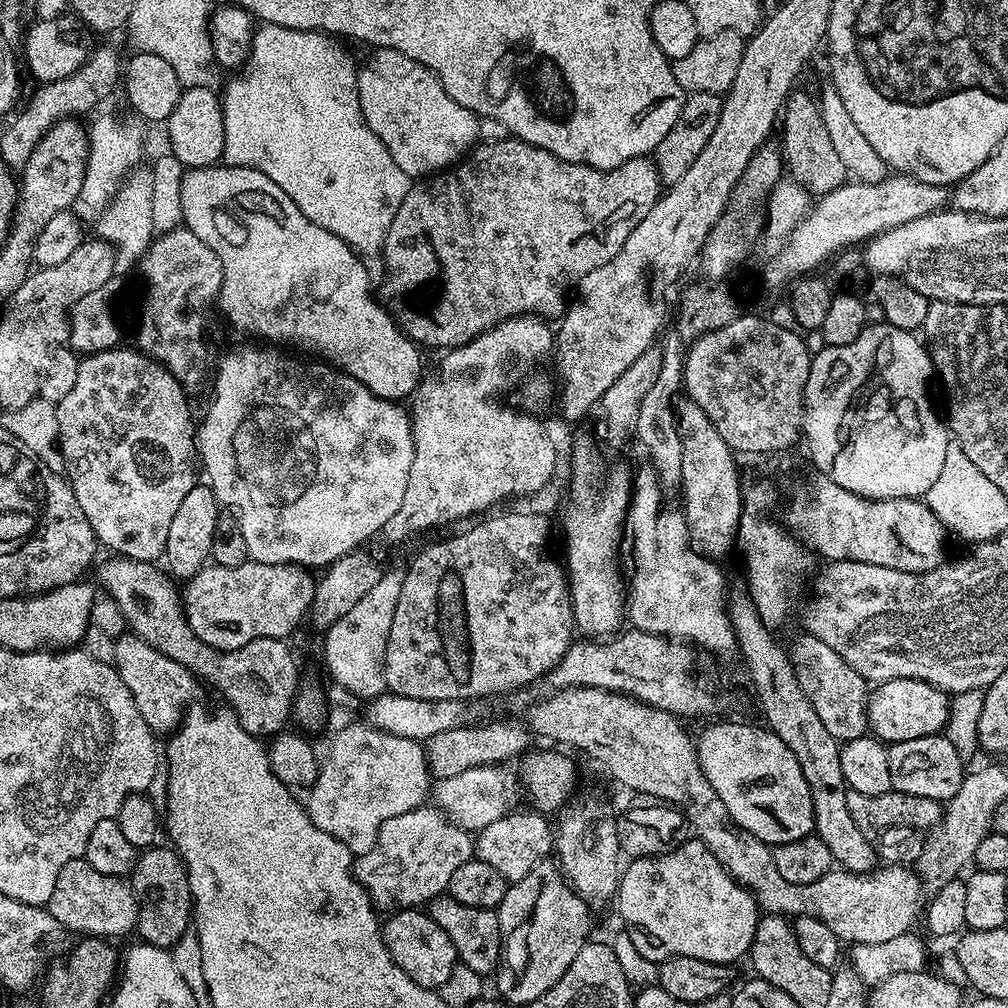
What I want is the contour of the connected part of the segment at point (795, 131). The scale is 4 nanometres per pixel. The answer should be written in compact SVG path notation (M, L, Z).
M793 90L784 99L782 109L782 126L784 133L780 140L784 143L782 147L782 164L787 175L817 197L825 196L830 190L842 186L848 179L849 174L846 166L838 159L833 144L830 142L826 125L822 122L820 106L815 95L808 92Z

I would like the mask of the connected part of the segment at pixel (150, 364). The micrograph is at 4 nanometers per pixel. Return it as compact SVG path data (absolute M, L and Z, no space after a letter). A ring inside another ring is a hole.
M117 347L110 352L98 352L79 361L78 382L74 382L74 390L70 390L70 394L66 394L66 398L62 398L56 405L59 447L65 462L66 480L71 484L74 498L78 498L78 506L82 506L82 514L86 514L86 522L90 522L97 541L103 547L105 544L112 551L109 553L117 557L156 562L163 557L166 550L166 538L170 535L170 522L174 519L182 498L186 498L186 494L190 494L190 490L194 490L198 483L198 477L196 477L196 472L198 476L197 425L194 423L194 416L192 420L192 408L188 405L189 393L180 380L174 378L174 374L170 374L167 368L157 364L155 360L148 359L147 356L131 347L130 349L124 347Z

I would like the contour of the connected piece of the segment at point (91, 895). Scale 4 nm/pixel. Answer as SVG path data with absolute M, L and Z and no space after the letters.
M87 859L72 860L58 873L58 882L54 886L54 894L50 894L46 905L48 911L62 922L62 926L69 933L81 932L81 937L98 936L101 938L113 938L112 936L124 936L135 929L138 918L138 906L136 905L136 894L132 891L131 883L127 879L102 874L90 866Z

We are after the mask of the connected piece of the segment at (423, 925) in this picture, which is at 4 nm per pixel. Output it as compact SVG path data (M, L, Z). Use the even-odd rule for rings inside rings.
M401 908L393 911L389 920L383 921L386 950L390 950L390 958L410 974L414 982L423 988L438 990L449 978L451 971L457 966L454 942L450 942L446 930L431 920L427 911L414 908Z

